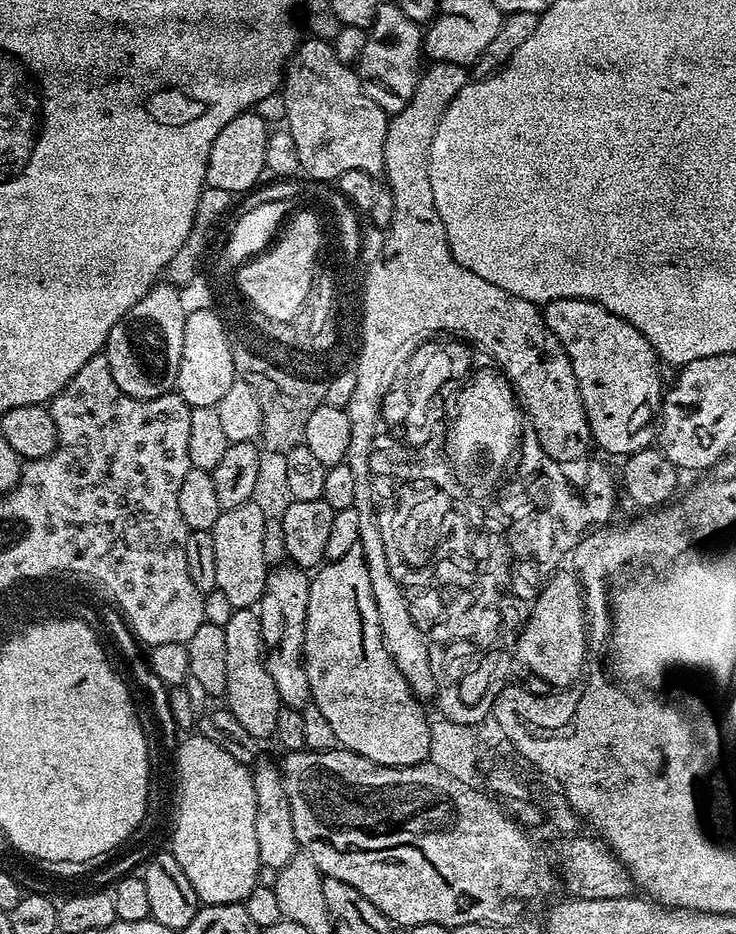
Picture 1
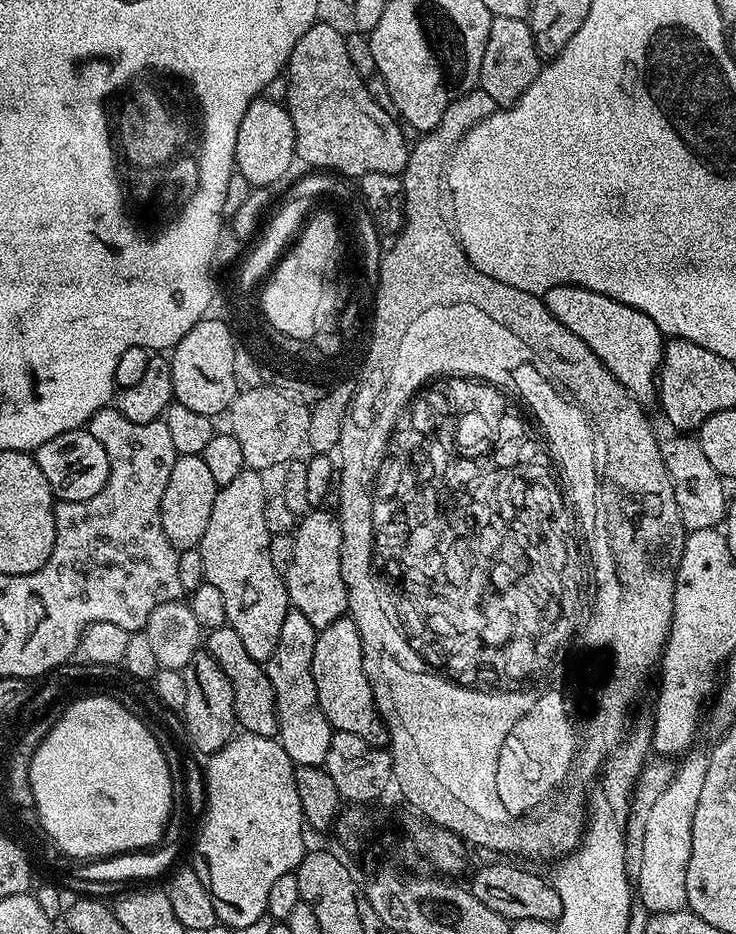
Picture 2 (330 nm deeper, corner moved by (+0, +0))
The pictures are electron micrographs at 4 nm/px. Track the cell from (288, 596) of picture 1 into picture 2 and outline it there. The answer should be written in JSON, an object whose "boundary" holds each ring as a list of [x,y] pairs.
{"boundary":[[[289,610],[282,622],[278,646],[274,646],[274,654],[266,662],[270,686],[274,686],[279,742],[292,763],[302,767],[323,765],[334,731],[326,714],[322,714],[322,706],[318,702],[318,686],[314,686],[312,663],[317,631],[314,626],[310,626],[306,614]]]}

